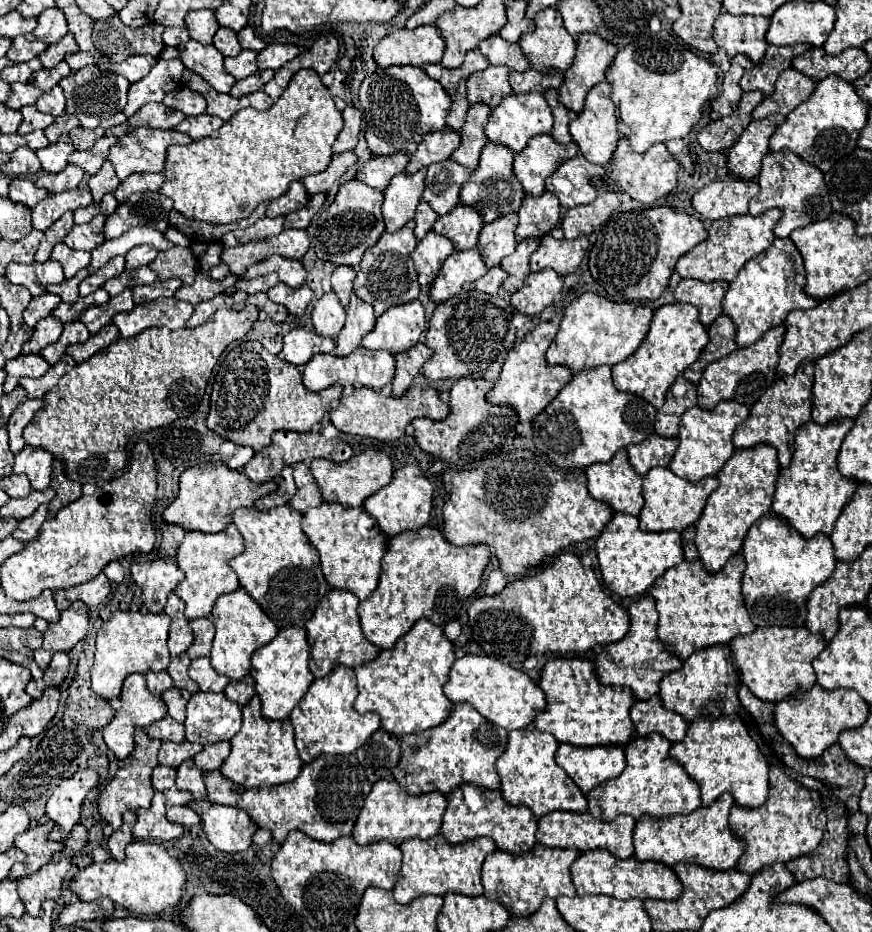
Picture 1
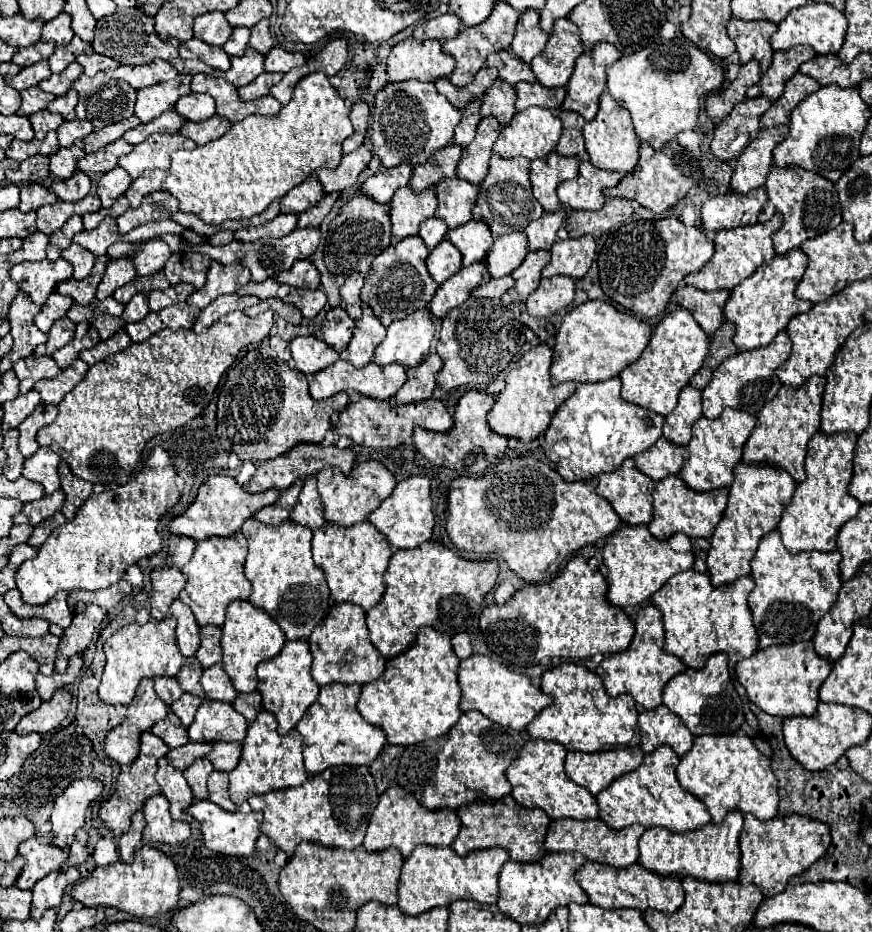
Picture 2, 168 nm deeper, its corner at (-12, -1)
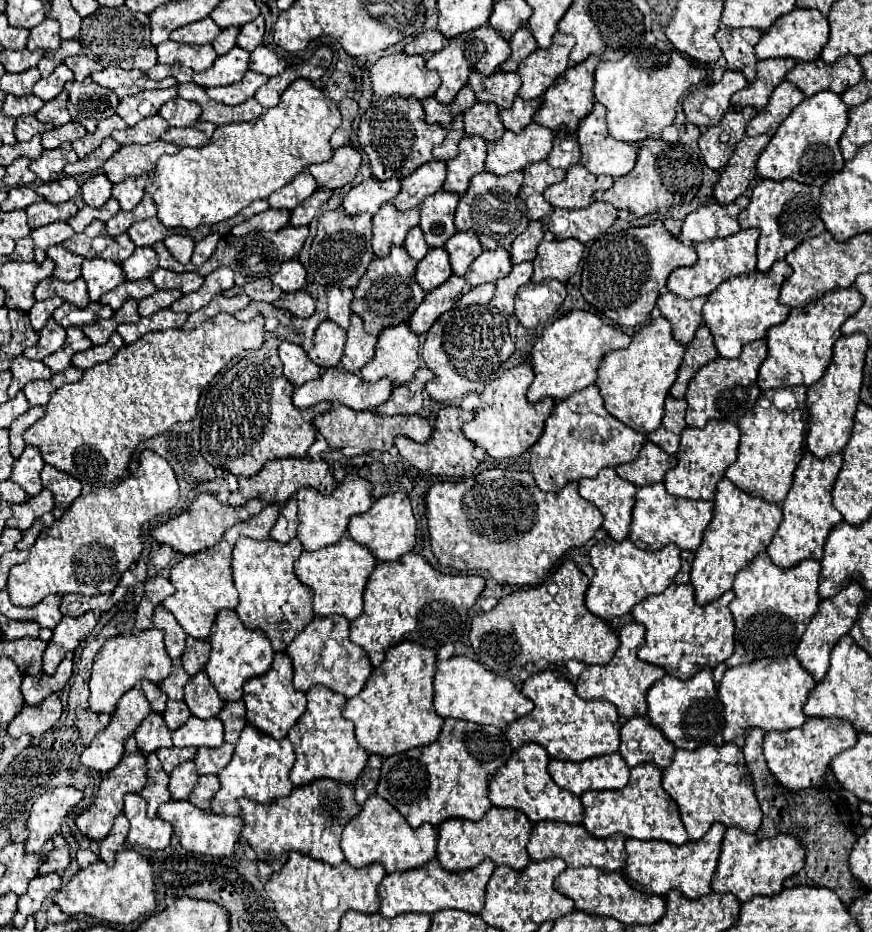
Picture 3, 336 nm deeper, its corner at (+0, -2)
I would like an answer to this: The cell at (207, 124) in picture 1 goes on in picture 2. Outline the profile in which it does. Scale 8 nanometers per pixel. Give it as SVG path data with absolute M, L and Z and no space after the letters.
M212 116L208 120L202 122L186 122L180 130L180 134L192 138L196 144L208 144L212 140L218 140L220 136L224 136L228 132L232 124L226 118L220 116Z

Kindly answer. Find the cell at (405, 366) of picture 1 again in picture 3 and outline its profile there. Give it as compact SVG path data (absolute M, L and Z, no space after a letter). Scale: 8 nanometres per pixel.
M426 367L418 369L414 379L396 387L390 399L384 405L376 407L378 415L416 415L422 409L424 401L424 385L434 377L434 373Z

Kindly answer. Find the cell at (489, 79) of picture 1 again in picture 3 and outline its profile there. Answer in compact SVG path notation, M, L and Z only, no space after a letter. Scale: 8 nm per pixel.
M476 103L464 113L464 135L480 135L486 141L494 141L504 131L498 109L492 103Z

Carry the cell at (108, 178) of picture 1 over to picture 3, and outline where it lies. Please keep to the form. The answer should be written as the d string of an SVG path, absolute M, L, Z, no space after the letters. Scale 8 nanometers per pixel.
M96 173L84 181L84 185L80 187L80 195L86 201L86 205L102 207L110 199L110 189L112 181L104 173Z

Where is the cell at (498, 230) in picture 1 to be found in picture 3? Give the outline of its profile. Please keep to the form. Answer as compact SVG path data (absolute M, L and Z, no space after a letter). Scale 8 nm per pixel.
M494 249L494 251L484 251L468 269L468 273L464 275L466 283L470 283L472 287L482 285L482 283L496 283L498 279L506 277L512 269L512 261L510 261L510 253L506 249Z

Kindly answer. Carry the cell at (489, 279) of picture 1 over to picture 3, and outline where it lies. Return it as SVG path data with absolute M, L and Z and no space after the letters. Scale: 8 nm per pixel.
M486 283L486 285L478 285L478 287L472 287L462 299L460 299L460 303L462 305L472 305L472 303L476 303L476 305L486 305L486 303L490 303L490 299L494 297L494 283Z

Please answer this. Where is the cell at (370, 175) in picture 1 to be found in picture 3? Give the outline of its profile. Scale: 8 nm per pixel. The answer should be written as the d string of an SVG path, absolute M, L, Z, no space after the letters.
M368 179L362 181L360 185L352 187L348 195L342 201L342 207L346 215L376 215L380 205L384 201L392 201L400 191L400 181L398 179L388 179L388 181L378 181L378 179Z

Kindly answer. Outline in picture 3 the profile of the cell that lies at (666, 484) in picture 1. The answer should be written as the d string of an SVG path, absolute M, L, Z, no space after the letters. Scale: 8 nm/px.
M662 483L644 485L636 493L628 539L636 547L650 549L650 551L658 551L666 547L668 543L674 543L678 549L696 551L702 543L702 533L712 519L712 509L714 509L712 501L690 501L690 499L668 495Z

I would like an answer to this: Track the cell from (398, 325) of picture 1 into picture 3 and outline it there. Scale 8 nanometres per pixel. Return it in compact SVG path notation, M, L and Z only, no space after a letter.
M408 323L388 327L378 337L374 359L364 369L360 369L358 375L368 383L386 377L394 387L404 385L420 367L418 347L418 335L412 333Z

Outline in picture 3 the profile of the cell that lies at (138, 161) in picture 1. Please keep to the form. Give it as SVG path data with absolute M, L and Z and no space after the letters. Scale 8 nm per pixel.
M156 141L150 145L128 145L128 147L120 147L104 163L102 169L112 183L120 183L128 177L154 173L156 161L162 155L174 155L178 151L180 151L180 147L166 143L166 141Z

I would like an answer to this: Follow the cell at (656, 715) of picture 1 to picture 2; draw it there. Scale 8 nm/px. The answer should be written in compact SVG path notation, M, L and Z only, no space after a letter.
M658 706L656 710L646 710L638 716L638 726L642 734L640 748L648 754L662 744L670 744L672 750L682 756L692 748L694 736L684 726L680 716L672 714L666 706Z

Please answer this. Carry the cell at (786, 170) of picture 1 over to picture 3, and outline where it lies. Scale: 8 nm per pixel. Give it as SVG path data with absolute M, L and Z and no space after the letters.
M758 179L752 195L750 205L746 211L740 213L740 227L742 229L760 229L758 237L758 271L770 271L772 263L784 259L790 251L794 251L804 239L816 237L824 231L824 223L820 219L820 189L812 185L800 185L792 179L788 181L768 181Z

